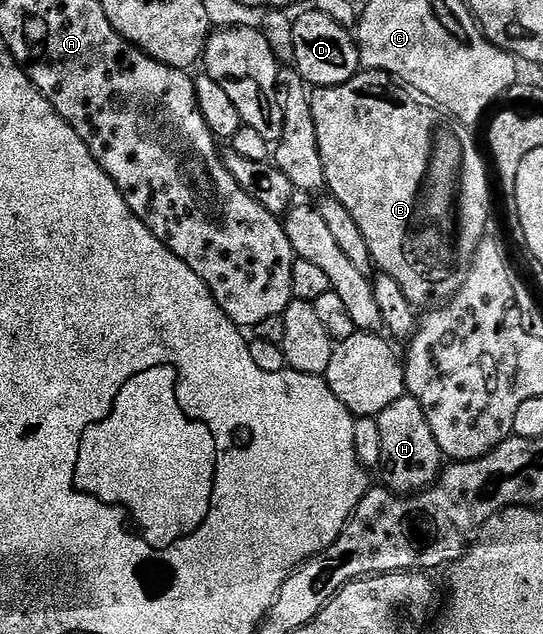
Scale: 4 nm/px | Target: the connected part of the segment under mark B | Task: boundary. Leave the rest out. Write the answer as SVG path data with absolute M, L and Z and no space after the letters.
M364 69L364 70L361 70L361 71L360 71L360 72L359 72L359 73L358 73L358 74L356 74L356 76L355 76L355 77L353 77L353 79L351 79L351 80L350 80L350 81L346 81L346 82L345 82L345 83L343 83L343 84L342 84L342 85L334 85L334 86L333 86L333 87L317 87L317 88L315 88L315 90L313 90L313 91L312 91L312 92L311 92L311 97L312 97L312 112L313 112L313 113L314 113L314 129L318 129L318 153L322 153L322 165L323 165L323 166L324 166L324 172L325 172L325 173L326 173L326 187L327 187L327 190L328 190L328 191L329 191L329 192L330 192L330 195L331 195L331 198L333 198L333 199L337 199L337 201L339 201L339 203L341 203L341 204L342 204L342 205L346 205L346 210L348 210L348 212L349 212L349 213L350 213L350 217L354 217L354 221L358 221L358 229L362 229L362 237L366 237L366 245L370 245L370 253L371 253L371 254L372 254L372 262L373 262L373 264L375 264L375 266L376 266L376 267L377 267L377 268L379 268L379 270L380 270L380 271L381 271L381 272L383 272L383 274L385 274L385 275L389 275L389 276L390 276L390 277L392 277L392 278L393 278L393 279L394 279L394 281L396 281L396 282L397 282L397 283L398 283L398 285L399 285L399 286L400 286L400 287L401 287L401 289L402 289L402 293L404 293L404 294L405 294L405 297L406 297L406 298L407 298L407 299L408 299L408 300L409 300L409 302L411 302L411 303L412 303L412 306L413 306L413 307L415 307L415 308L416 308L416 309L421 309L421 307L424 307L424 308L423 308L423 309L435 309L435 308L437 308L437 307L439 307L439 306L441 306L441 305L443 305L443 304L445 304L445 303L447 303L447 302L448 302L448 300L450 300L450 299L453 299L453 297L454 297L454 296L455 296L455 295L456 295L456 294L457 294L457 293L458 293L458 289L459 289L459 288L460 288L460 286L462 286L462 285L463 285L463 284L464 284L464 282L465 282L465 281L466 281L466 277L467 277L467 276L468 276L468 270L470 270L470 268L471 268L471 267L472 267L472 262L473 262L473 261L474 261L474 257L475 257L475 256L476 256L476 250L478 250L478 248L480 248L480 244L481 244L481 243L483 243L483 242L484 242L484 240L485 240L485 238L486 238L486 236L487 236L487 235L488 235L488 234L489 234L489 231L488 231L488 169L489 169L489 173L490 173L490 167L489 167L489 164L488 164L488 163L487 163L487 162L486 162L486 159L485 159L485 163L486 163L486 164L484 164L484 159L483 159L483 157L482 157L482 156L480 156L480 151L479 151L479 149L478 149L478 148L476 148L476 143L475 143L475 141L474 141L474 140L472 140L472 135L471 135L471 133L470 133L470 132L468 132L468 131L471 131L471 130L469 130L469 128L468 128L468 127L467 127L467 126L465 126L465 124L463 124L463 123L457 123L457 122L455 122L455 121L453 121L453 120L452 120L452 119L451 119L451 118L449 118L449 116L448 116L448 115L447 115L447 114L445 114L445 112L443 112L443 111L441 111L441 110L439 110L439 109L437 109L437 108L436 108L436 107L435 107L435 106L433 106L433 104L431 104L431 103L429 103L429 102L427 102L427 101L421 101L421 100L420 100L420 99L419 99L419 98L417 98L417 96L416 96L416 95L415 95L415 94L413 94L413 92L412 92L412 91L411 91L411 90L409 90L409 88L407 88L407 87L405 87L405 86L404 86L404 84L403 84L403 83L401 83L401 82L399 82L399 81L397 81L397 80L395 80L395 79L393 79L393 78L392 78L392 76L391 76L391 75L388 75L388 74L386 74L386 73L385 73L385 72L384 72L384 71L370 71L370 70L367 70L367 69Z

